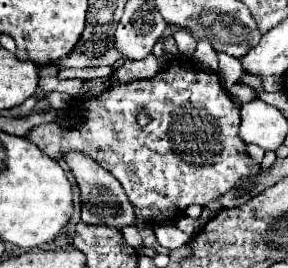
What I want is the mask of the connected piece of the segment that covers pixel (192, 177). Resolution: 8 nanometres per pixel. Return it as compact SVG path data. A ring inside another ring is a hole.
M179 60L169 62L169 64L165 66L165 70L157 72L155 80L141 80L141 82L131 82L131 84L125 84L125 86L111 86L111 88L105 90L101 96L89 98L89 100L81 102L79 106L75 104L75 110L79 110L79 114L81 114L81 118L83 118L83 122L81 122L77 128L63 128L63 126L59 126L59 124L37 126L31 134L27 134L27 138L29 138L31 142L35 142L37 148L39 148L43 154L47 154L47 156L51 156L51 158L55 158L55 160L63 160L63 154L67 154L67 152L81 152L81 154L87 154L89 158L93 158L95 162L99 162L107 172L111 172L111 174L121 182L121 186L123 186L123 190L125 190L129 202L135 206L135 216L137 216L141 222L171 222L173 218L181 216L189 204L205 206L207 202L219 198L219 194L223 194L223 190L229 190L231 186L235 186L235 182L237 182L239 178L247 178L247 174L255 174L255 170L261 170L259 164L255 164L255 162L249 158L247 146L245 146L245 142L239 138L239 106L233 102L233 98L229 98L227 90L225 90L225 88L221 86L221 82L219 82L219 76L213 74L213 72L199 70L197 66L189 66L189 68L187 68L187 66L183 66L183 62L179 62ZM139 108L147 108L149 114L151 114L151 118L153 118L151 124L147 124L147 126L143 126L143 128L137 124L137 116L135 116L135 110L139 110Z

